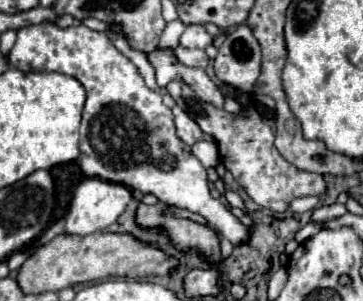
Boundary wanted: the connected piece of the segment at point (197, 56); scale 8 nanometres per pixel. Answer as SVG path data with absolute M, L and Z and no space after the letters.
M182 45L176 47L176 57L184 63L184 65L190 65L190 67L200 67L200 69L206 69L208 65L208 57L202 49L186 49Z

